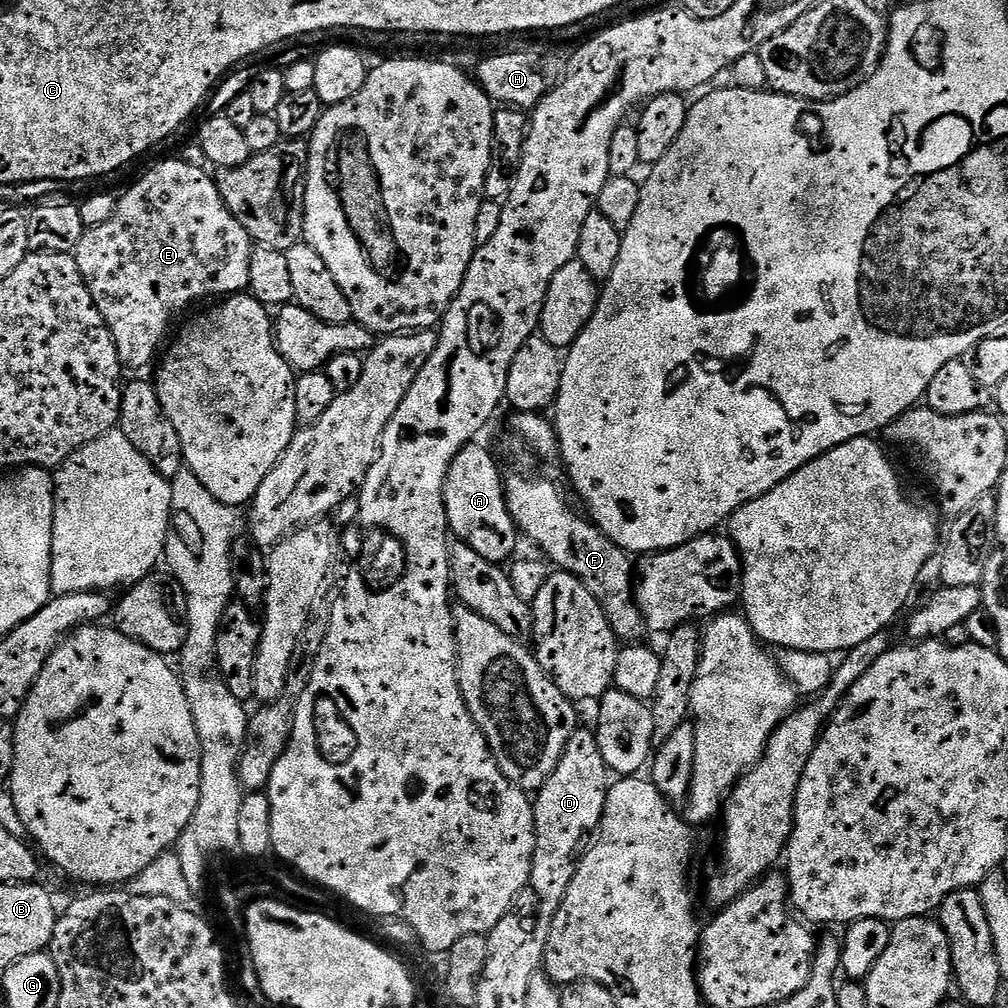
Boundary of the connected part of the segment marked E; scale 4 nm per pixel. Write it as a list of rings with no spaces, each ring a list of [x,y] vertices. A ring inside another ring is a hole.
[[[180,158],[162,161],[117,199],[110,222],[87,229],[82,242],[78,242],[74,253],[78,270],[114,338],[125,369],[144,368],[152,359],[155,361],[173,331],[172,320],[178,319],[191,304],[211,296],[227,298],[249,287],[254,241],[238,218],[230,214],[215,179],[207,174],[205,169],[187,165]]]

